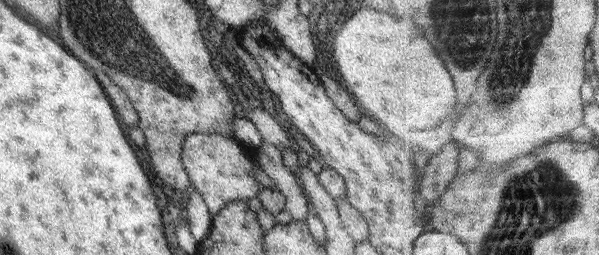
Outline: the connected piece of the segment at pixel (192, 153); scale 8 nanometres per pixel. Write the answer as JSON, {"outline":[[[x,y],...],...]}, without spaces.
{"outline":[[[206,133],[187,134],[179,151],[181,165],[190,187],[202,197],[212,217],[229,202],[246,202],[254,198],[262,187],[255,179],[255,164],[249,153],[250,148],[230,137]]]}

